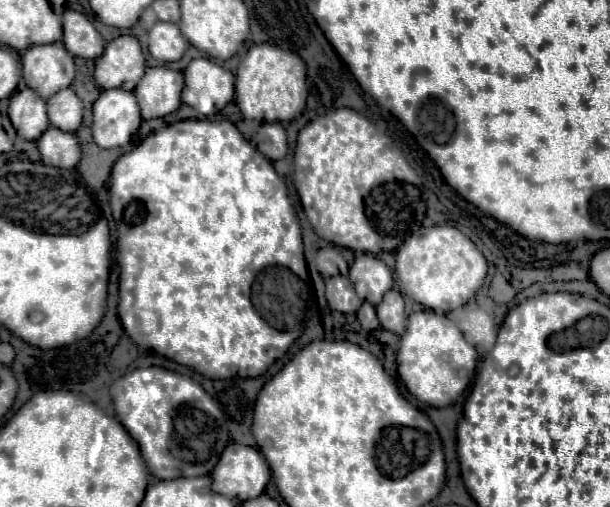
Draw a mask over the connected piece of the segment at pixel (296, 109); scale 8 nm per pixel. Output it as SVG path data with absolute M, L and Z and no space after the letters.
M261 43L253 45L237 69L235 97L241 113L255 121L289 123L305 109L307 101L307 73L305 63L295 53L289 53L277 45Z

